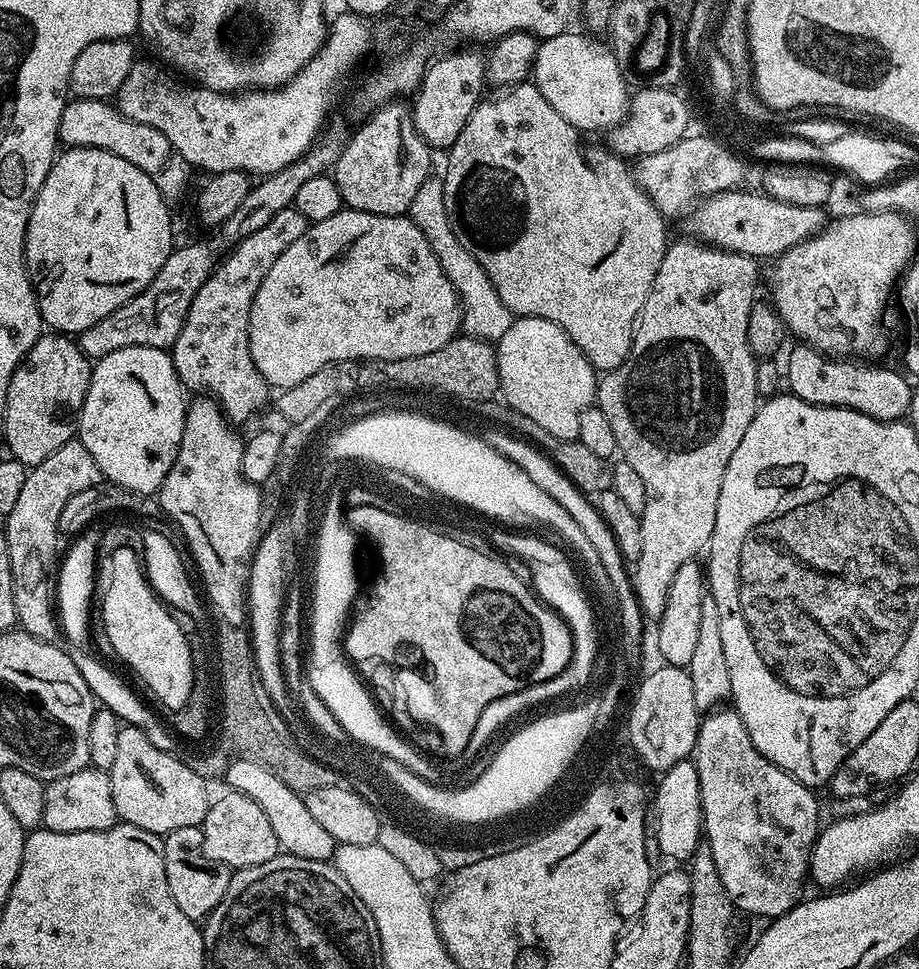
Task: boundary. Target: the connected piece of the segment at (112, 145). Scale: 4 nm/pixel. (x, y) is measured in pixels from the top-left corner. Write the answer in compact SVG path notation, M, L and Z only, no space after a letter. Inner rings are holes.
M69 99L60 119L59 143L69 148L110 150L110 154L126 158L126 162L138 166L138 170L149 172L153 178L159 175L174 153L172 143L168 141L166 134L162 134L162 130L154 130L142 122L126 118L115 103L106 100Z

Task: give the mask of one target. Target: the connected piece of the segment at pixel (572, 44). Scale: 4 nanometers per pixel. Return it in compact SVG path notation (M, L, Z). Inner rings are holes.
M569 30L549 40L540 40L532 62L531 83L581 133L596 132L599 128L615 128L630 111L630 89L624 81L625 73L615 60L607 43L599 44L577 30Z

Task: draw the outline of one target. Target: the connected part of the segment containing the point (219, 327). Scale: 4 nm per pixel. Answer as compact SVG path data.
M293 206L274 214L266 226L235 245L229 251L232 253L217 263L202 290L194 294L182 330L170 349L174 370L185 389L211 396L233 425L240 426L243 420L262 411L270 393L270 385L258 374L254 358L250 358L250 306L254 306L254 294L258 294L262 278L270 274L270 266L274 266L282 250L302 238L309 223Z

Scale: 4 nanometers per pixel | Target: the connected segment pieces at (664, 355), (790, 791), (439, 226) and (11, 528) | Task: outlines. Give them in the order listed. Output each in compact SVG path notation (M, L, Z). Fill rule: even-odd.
M695 239L680 240L669 243L664 252L662 266L658 266L658 274L654 278L654 286L650 286L650 294L640 311L640 319L636 321L636 330L632 333L630 354L612 372L605 372L599 377L596 386L596 404L606 414L610 427L614 430L614 438L618 438L618 452L623 460L630 462L638 474L642 474L642 482L646 486L646 506L638 514L642 526L642 554L634 561L631 573L632 586L636 601L640 603L641 613L649 621L659 621L662 610L666 610L666 598L670 592L670 582L674 582L674 574L678 574L678 566L696 560L707 549L714 534L714 518L718 514L718 494L722 494L722 474L726 474L726 466L730 466L730 458L734 458L734 450L738 450L738 442L742 442L742 434L746 434L746 426L754 418L758 407L756 390L756 365L758 357L750 350L750 342L746 338L746 325L750 323L750 310L754 303L752 295L756 292L756 283L761 283L762 272L756 269L757 261L750 256L737 252L728 252L725 248L714 248L711 244L697 242Z
M724 706L719 710L712 710L701 719L698 738L696 739L696 750L694 763L698 770L698 782L700 783L700 797L702 798L702 810L704 811L703 835L710 846L710 854L714 854L714 866L718 868L718 875L722 878L722 886L726 886L726 894L730 894L733 909L749 912L752 916L768 916L775 918L786 914L793 906L799 904L802 899L800 891L804 888L804 879L810 876L810 861L812 848L816 845L816 838L822 831L820 824L820 804L816 801L817 793L809 788L807 784L798 782L789 772L774 766L758 749L750 738L742 718L731 707Z
M429 175L428 180L422 182L418 194L414 194L414 202L410 202L406 215L412 219L414 226L418 226L418 230L422 230L422 234L426 234L426 242L430 242L430 250L434 250L446 278L450 278L454 286L460 299L463 331L480 340L489 342L500 340L502 334L510 330L514 313L506 306L506 302L502 302L502 298L498 298L498 290L494 290L494 282L490 282L486 270L478 266L478 258L474 258L474 254L470 254L470 250L466 250L462 242L458 242L454 234L454 226L450 226L450 218L446 214L444 182L439 175Z
M73 438L58 446L50 458L28 468L26 483L18 493L18 503L6 518L8 524L2 535L10 546L10 570L14 574L14 606L18 610L16 623L25 632L39 640L55 641L58 636L58 573L62 559L62 533L59 515L66 502L79 491L95 489L102 477L98 462L90 450Z

